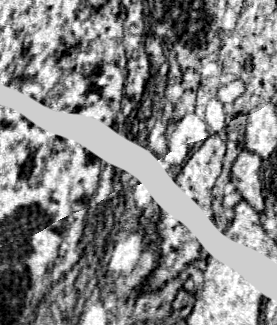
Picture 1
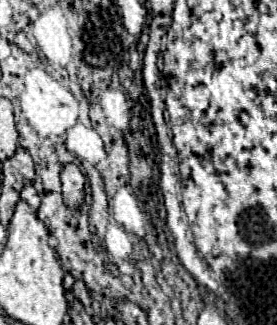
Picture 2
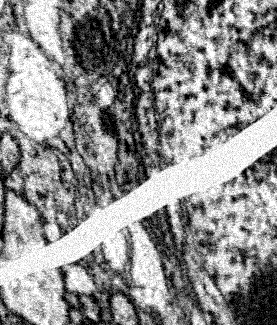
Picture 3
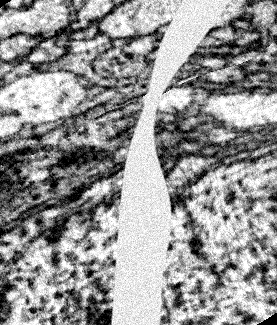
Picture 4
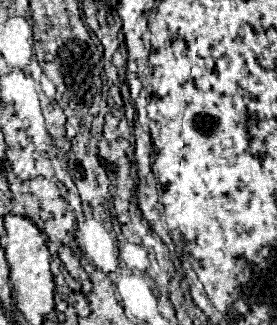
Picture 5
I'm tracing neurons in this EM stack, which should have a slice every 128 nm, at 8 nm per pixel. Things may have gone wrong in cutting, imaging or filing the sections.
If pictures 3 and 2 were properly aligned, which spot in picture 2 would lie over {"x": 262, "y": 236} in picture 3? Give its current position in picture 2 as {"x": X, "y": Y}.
{"x": 253, "y": 222}

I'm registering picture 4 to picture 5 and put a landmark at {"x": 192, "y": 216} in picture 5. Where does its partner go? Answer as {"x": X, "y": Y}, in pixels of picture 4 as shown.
{"x": 223, "y": 179}

